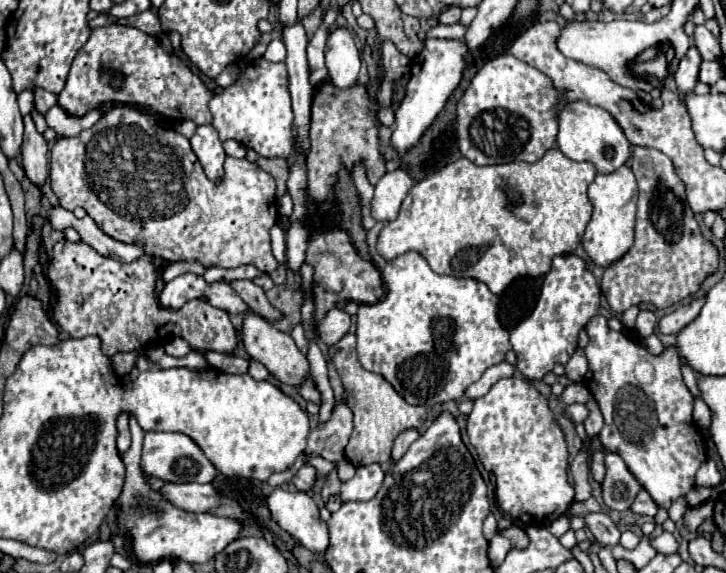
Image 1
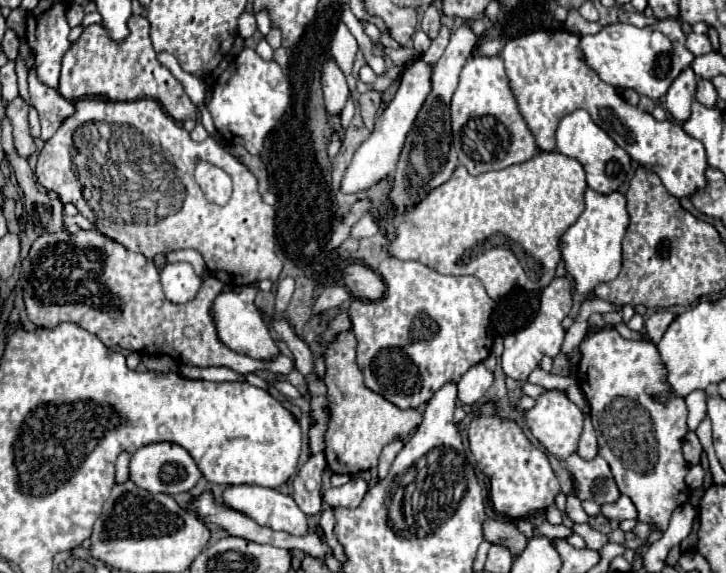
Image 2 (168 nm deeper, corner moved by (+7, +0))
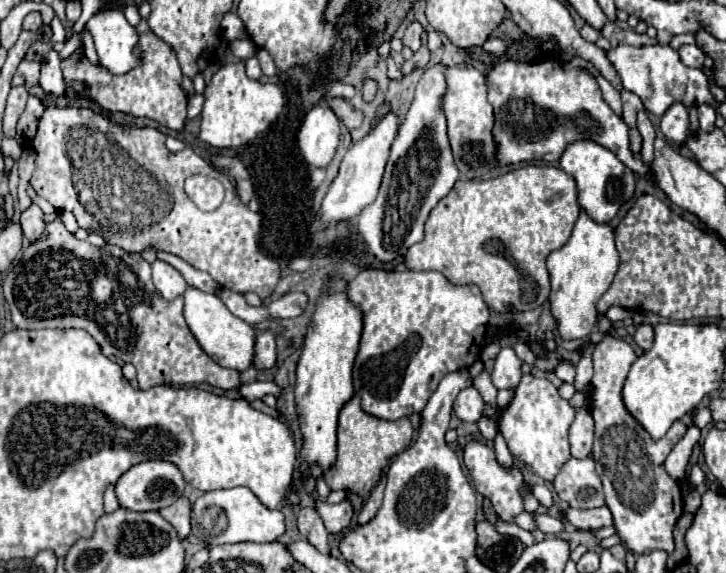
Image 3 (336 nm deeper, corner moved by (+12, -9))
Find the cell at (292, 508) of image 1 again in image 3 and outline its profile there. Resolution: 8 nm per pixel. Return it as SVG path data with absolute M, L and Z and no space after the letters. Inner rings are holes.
M230 488L230 490L214 490L204 492L192 506L192 534L204 540L208 546L214 544L238 544L238 542L272 542L278 540L286 532L284 514L280 510L268 510L254 496L250 488Z

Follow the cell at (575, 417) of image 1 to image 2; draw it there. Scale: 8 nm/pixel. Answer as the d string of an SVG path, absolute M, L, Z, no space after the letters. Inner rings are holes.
M547 390L547 393L537 397L537 405L525 413L531 433L545 445L549 453L559 459L567 459L577 451L578 442L583 431L583 413L567 397L565 391Z

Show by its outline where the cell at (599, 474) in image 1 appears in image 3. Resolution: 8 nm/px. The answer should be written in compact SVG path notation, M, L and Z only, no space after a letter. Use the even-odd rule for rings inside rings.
M580 408L570 426L570 452L574 458L590 456L594 440L594 422L588 408Z

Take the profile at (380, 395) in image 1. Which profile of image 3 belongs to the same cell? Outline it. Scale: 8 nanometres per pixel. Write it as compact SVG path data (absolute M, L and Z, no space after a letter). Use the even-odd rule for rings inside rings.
M354 396L342 410L338 422L338 460L326 472L324 480L330 490L350 490L358 496L366 498L370 490L378 484L382 470L388 466L392 456L400 454L412 442L412 424L408 418L400 418L396 422L380 420L368 416L360 408L360 398Z

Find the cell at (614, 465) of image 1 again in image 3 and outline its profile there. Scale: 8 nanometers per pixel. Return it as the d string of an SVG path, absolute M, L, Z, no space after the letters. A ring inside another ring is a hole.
M570 458L554 478L554 490L560 500L572 508L598 508L604 506L604 492L600 478L594 470L594 460Z

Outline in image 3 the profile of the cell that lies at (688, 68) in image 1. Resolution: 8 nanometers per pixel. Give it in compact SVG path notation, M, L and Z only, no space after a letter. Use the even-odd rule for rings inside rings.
M674 104L672 108L668 108L668 112L662 116L660 122L660 130L666 136L666 140L670 140L674 144L674 148L682 148L688 140L688 110L684 108L684 104Z

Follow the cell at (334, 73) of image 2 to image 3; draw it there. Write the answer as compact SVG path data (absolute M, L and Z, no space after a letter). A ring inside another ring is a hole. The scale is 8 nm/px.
M314 106L306 114L296 138L308 168L328 168L338 148L340 120L330 108Z

